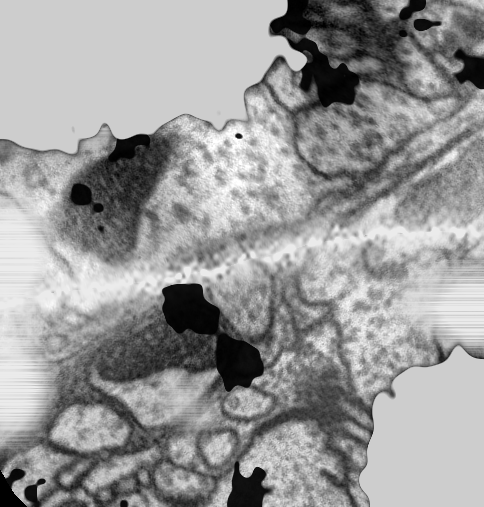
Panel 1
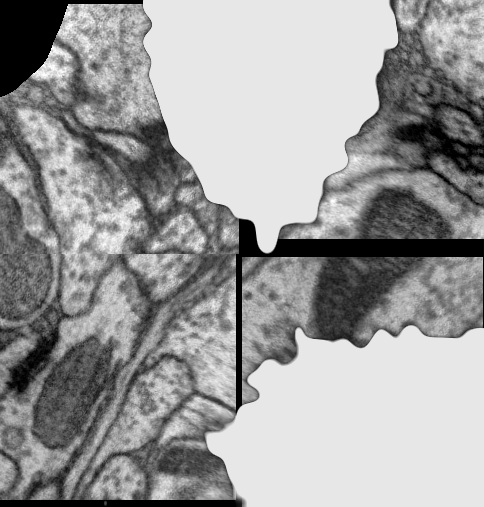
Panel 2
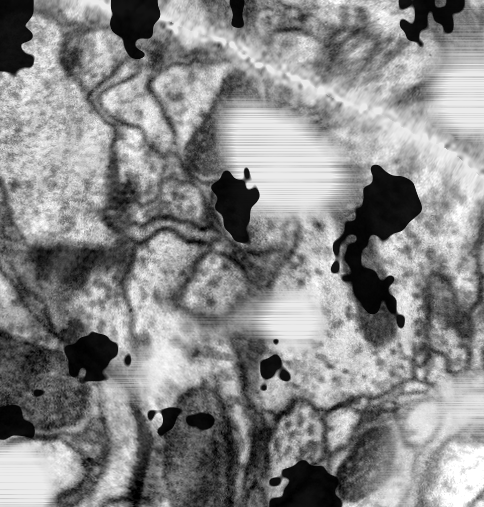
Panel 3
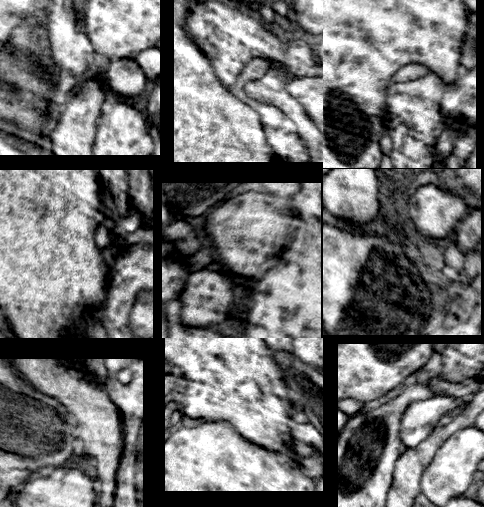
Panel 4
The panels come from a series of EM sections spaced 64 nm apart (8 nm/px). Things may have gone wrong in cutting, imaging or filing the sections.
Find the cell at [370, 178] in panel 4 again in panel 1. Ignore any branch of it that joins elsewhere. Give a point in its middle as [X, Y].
[86, 428]

